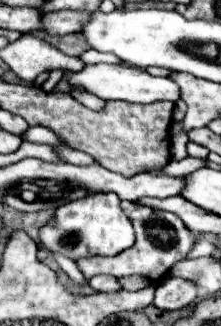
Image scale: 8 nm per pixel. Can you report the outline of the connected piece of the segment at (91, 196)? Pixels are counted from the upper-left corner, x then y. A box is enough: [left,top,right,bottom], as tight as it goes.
[40,193,134,259]

